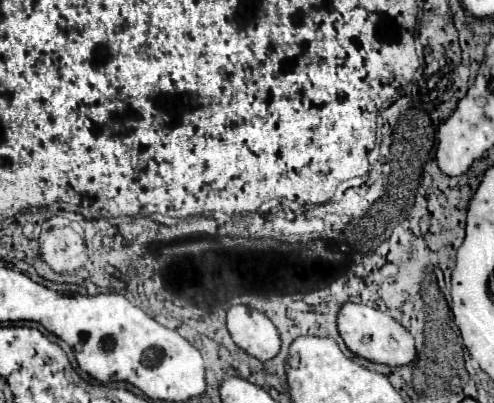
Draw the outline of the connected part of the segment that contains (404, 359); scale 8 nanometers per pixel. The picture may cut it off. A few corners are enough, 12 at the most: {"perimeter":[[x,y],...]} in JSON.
{"perimeter":[[344,303],[338,331],[364,359],[396,367],[414,337],[374,307]]}

